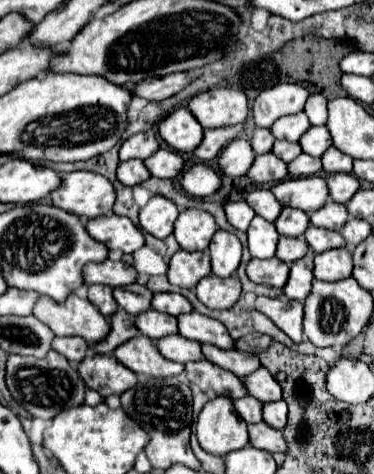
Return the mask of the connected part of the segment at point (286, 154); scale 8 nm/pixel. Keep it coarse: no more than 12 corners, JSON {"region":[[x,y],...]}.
{"region":[[276,140],[270,152],[280,160],[290,162],[302,148],[298,142],[290,144]]}

